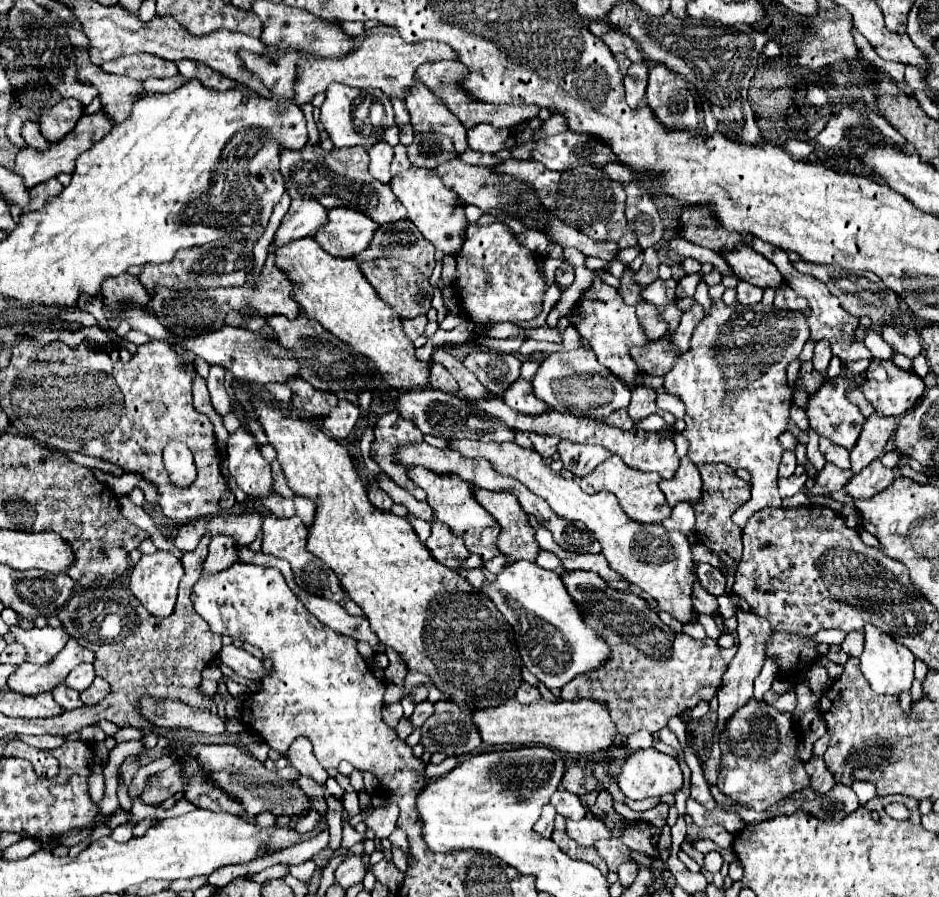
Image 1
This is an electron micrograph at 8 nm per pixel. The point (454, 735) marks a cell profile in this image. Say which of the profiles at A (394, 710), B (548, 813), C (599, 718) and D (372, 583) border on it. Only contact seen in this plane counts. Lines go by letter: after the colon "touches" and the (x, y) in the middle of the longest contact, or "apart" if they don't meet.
A: apart
B: apart
C: touches (477, 728)
D: touches (458, 704)

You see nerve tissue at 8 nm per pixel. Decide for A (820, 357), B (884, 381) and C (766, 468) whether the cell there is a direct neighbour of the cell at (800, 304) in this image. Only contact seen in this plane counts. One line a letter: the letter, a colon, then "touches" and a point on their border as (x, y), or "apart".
A: apart
B: apart
C: touches (791, 310)

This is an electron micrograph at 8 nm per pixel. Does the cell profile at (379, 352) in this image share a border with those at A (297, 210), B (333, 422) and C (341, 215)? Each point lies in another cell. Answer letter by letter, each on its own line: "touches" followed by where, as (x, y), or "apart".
A: touches (292, 241)
B: apart
C: touches (326, 250)

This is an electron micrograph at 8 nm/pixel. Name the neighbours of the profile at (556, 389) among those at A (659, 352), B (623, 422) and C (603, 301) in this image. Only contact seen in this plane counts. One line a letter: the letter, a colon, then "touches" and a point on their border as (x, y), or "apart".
A: apart
B: touches (615, 410)
C: touches (610, 370)

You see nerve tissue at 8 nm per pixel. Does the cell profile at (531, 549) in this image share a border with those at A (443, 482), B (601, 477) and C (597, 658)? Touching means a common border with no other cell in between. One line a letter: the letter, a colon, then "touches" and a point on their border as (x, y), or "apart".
A: touches (491, 516)
B: apart
C: touches (521, 559)

